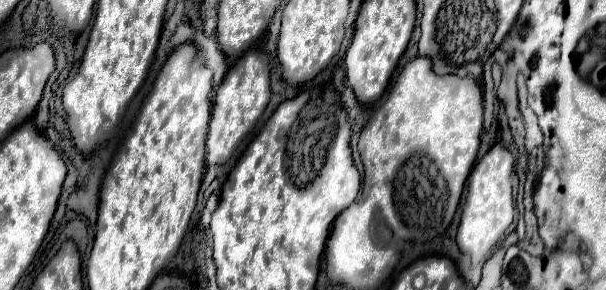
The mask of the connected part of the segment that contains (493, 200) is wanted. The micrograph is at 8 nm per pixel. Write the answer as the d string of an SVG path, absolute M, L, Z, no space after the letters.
M496 143L472 169L468 177L468 195L462 211L462 221L458 227L458 247L462 253L472 257L472 263L482 263L498 245L500 237L514 221L514 199L512 199L512 167L514 157L508 149Z

